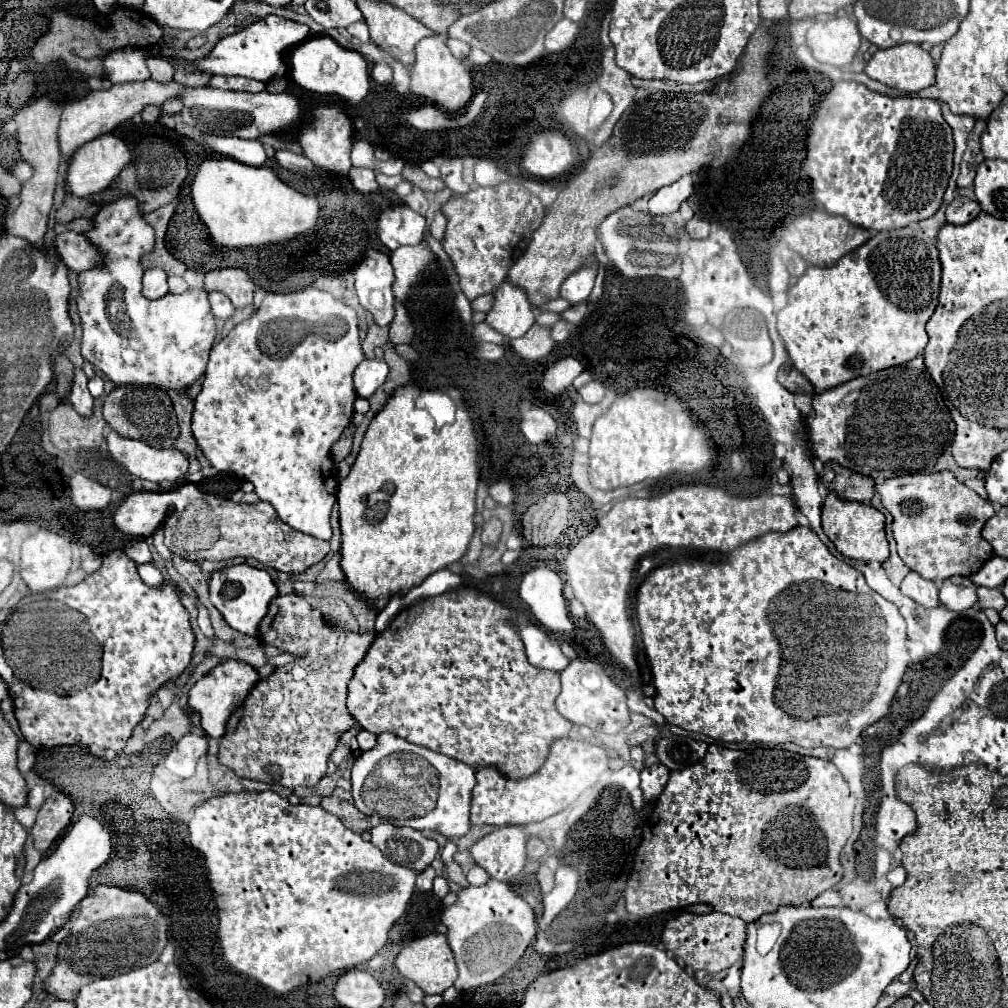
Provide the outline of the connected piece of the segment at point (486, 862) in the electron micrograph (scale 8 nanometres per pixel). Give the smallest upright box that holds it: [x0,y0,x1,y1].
[471,825,531,885]

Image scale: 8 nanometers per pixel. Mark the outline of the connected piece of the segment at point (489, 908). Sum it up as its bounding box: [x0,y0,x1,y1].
[441,881,537,991]

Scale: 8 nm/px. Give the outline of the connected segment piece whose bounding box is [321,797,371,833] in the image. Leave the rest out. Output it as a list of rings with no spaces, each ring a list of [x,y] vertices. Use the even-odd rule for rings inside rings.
[[[325,797],[321,801],[321,807],[325,811],[337,815],[341,819],[341,823],[355,833],[363,833],[363,831],[371,829],[371,819],[365,817],[361,811],[357,811],[357,807],[349,801],[343,801],[343,799],[337,799],[337,797]]]

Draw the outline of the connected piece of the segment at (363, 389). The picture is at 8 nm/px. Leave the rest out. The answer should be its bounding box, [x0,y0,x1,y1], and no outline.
[355,359,389,397]

